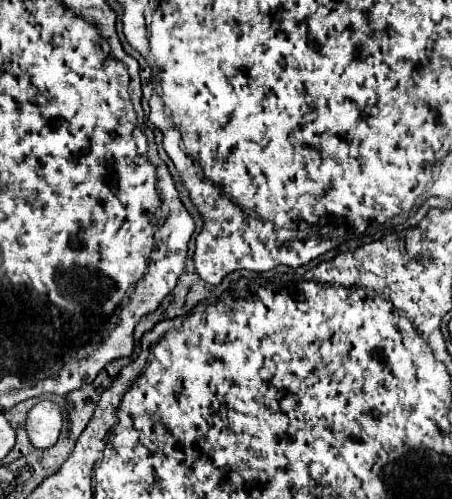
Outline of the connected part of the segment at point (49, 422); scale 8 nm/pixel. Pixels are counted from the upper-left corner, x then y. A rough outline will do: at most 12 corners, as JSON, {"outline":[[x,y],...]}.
{"outline":[[35,404],[25,430],[45,450],[57,442],[63,416],[59,406]]}

